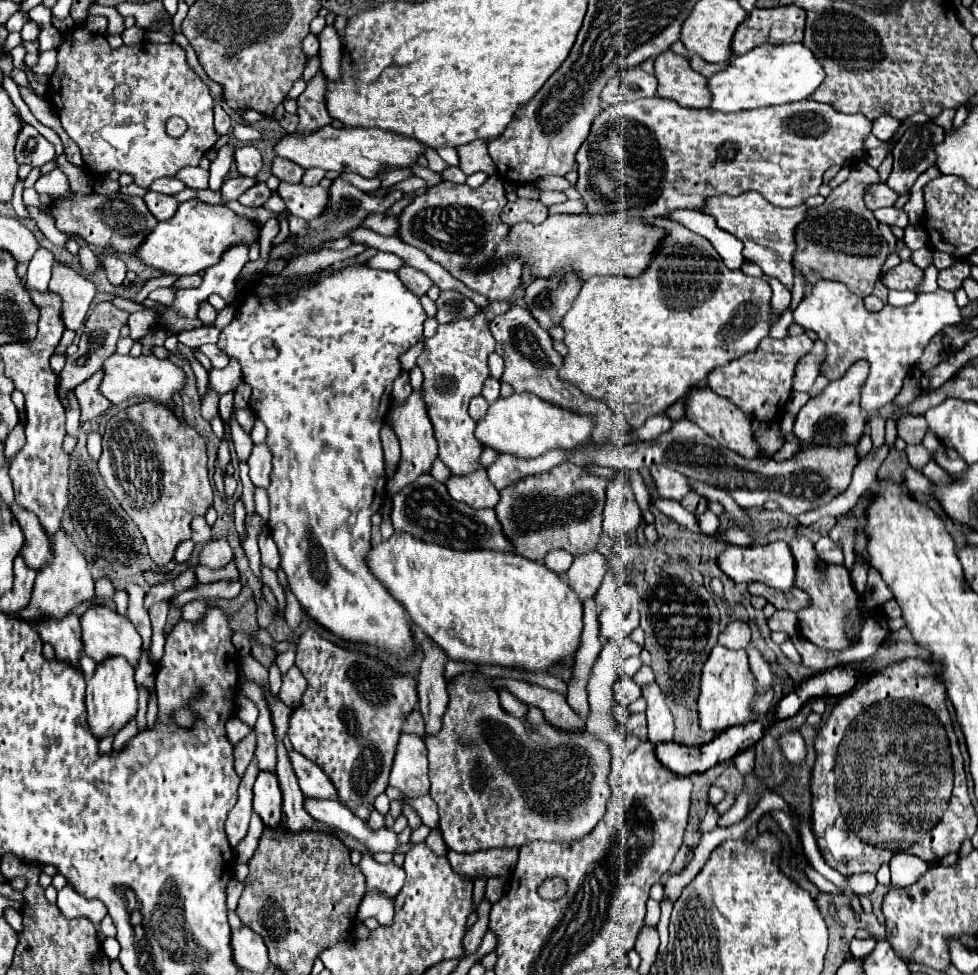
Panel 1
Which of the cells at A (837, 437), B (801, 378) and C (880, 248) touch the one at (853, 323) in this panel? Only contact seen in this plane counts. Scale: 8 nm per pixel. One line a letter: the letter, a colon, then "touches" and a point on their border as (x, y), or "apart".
A: touches (862, 386)
B: touches (824, 356)
C: touches (839, 282)

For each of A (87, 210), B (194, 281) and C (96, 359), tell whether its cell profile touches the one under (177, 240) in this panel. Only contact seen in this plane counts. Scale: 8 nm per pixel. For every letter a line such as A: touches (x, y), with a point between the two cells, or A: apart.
A: touches (145, 237)
B: touches (188, 274)
C: apart

